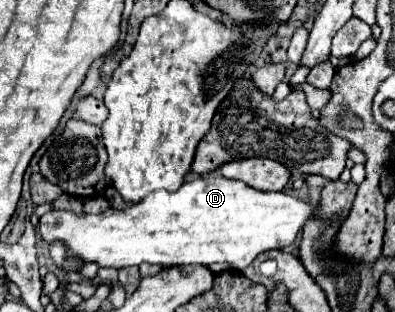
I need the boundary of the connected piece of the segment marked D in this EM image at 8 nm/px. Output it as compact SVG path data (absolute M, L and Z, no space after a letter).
M205 174L205 176L199 176L195 180L189 180L185 182L177 192L167 192L167 190L157 190L153 194L147 194L139 204L133 204L133 206L127 206L123 210L105 210L101 214L73 214L73 212L65 212L65 210L51 210L47 214L43 214L39 218L39 234L41 238L47 242L47 244L53 244L53 242L61 242L65 246L65 260L63 260L63 270L67 272L77 272L81 270L83 264L97 264L97 266L111 266L111 268L127 268L127 266L139 266L143 262L149 262L149 264L161 264L163 268L167 266L181 266L181 264L213 264L213 262L225 262L229 264L233 270L243 270L247 268L261 252L267 252L267 250L273 250L273 248L285 248L289 246L295 236L303 230L305 222L309 220L309 216L313 216L313 206L307 204L305 200L299 200L299 198L293 198L285 192L257 192L255 188L239 182L239 180L229 180L229 178L223 178L221 174Z

